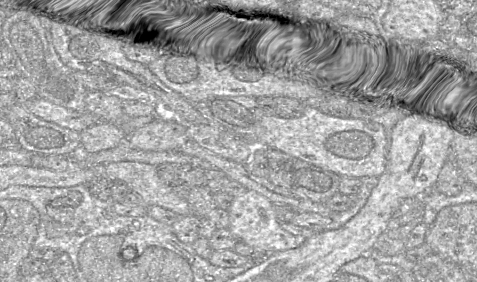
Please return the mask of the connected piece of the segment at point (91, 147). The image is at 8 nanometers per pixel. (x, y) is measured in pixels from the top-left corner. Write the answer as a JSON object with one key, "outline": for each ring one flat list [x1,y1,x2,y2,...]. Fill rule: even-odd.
{"outline":[[100,122,80,132,81,148,88,153,116,148,126,139,120,125]]}

